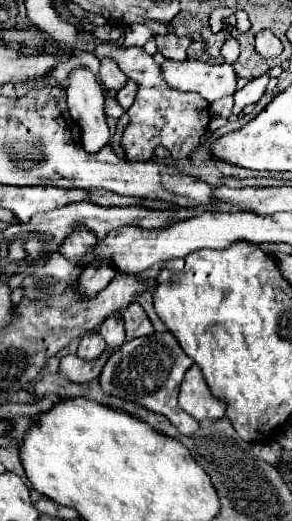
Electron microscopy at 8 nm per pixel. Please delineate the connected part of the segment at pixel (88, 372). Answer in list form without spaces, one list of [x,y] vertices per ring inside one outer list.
[[[106,350],[98,360],[92,360],[92,362],[82,360],[76,354],[68,354],[60,360],[60,374],[74,384],[84,384],[84,382],[96,380],[100,376],[100,370],[102,370],[108,354],[110,354],[110,350]]]

